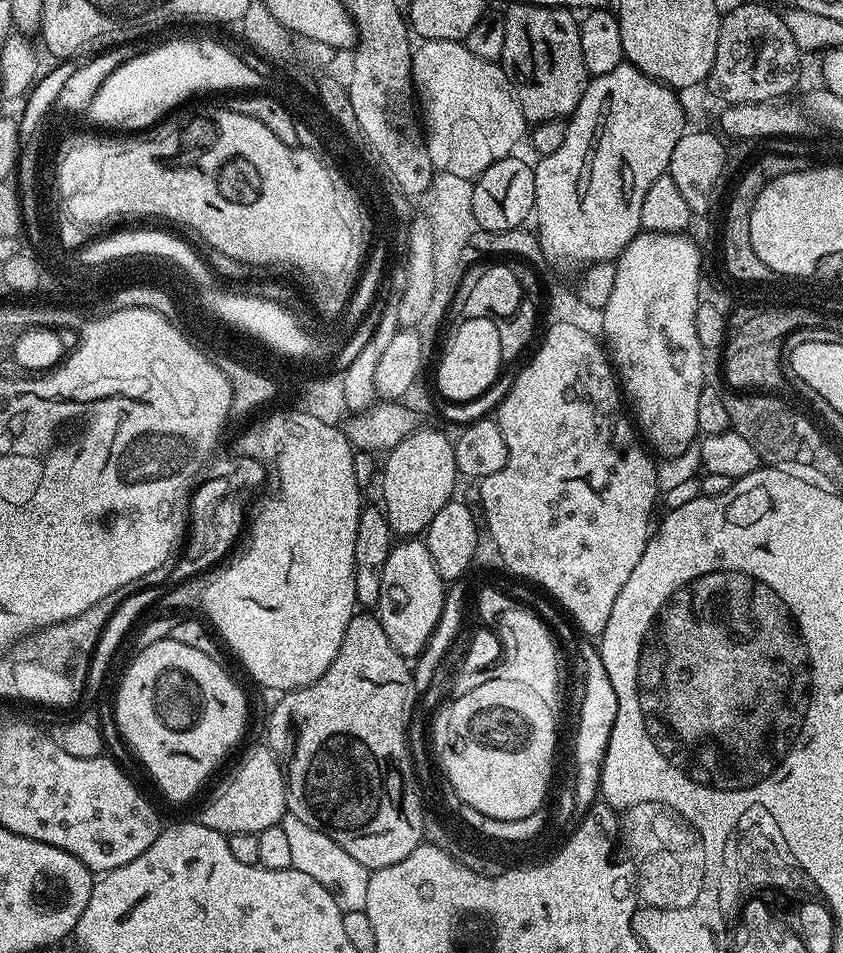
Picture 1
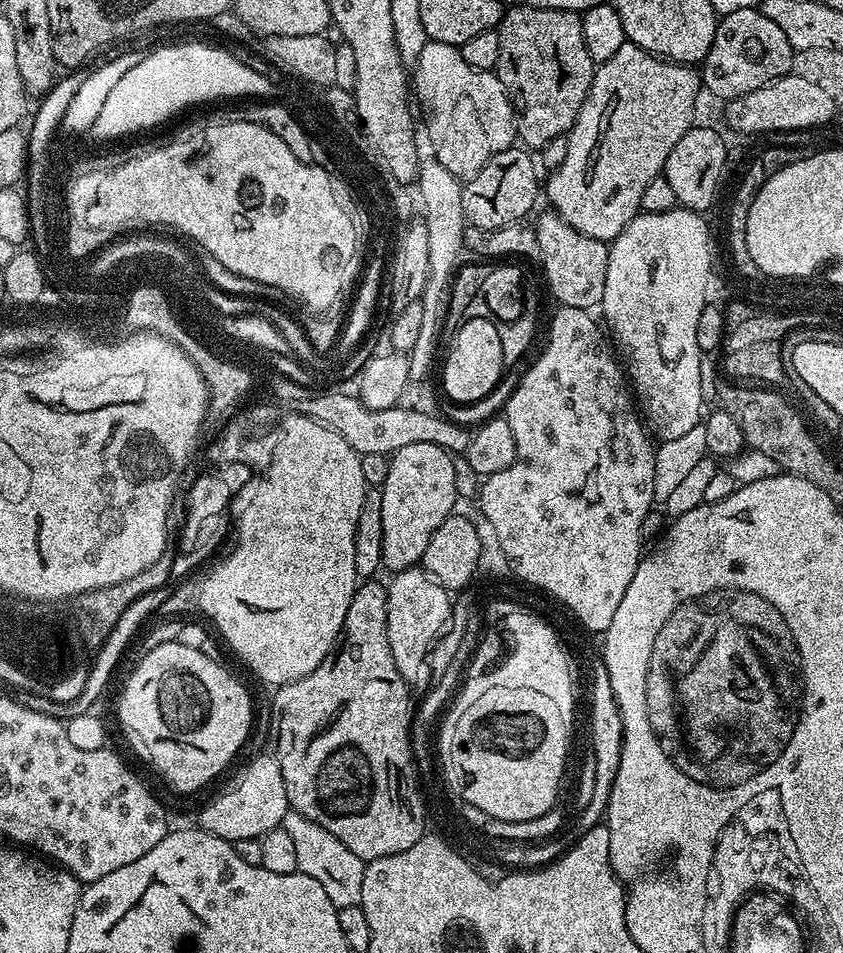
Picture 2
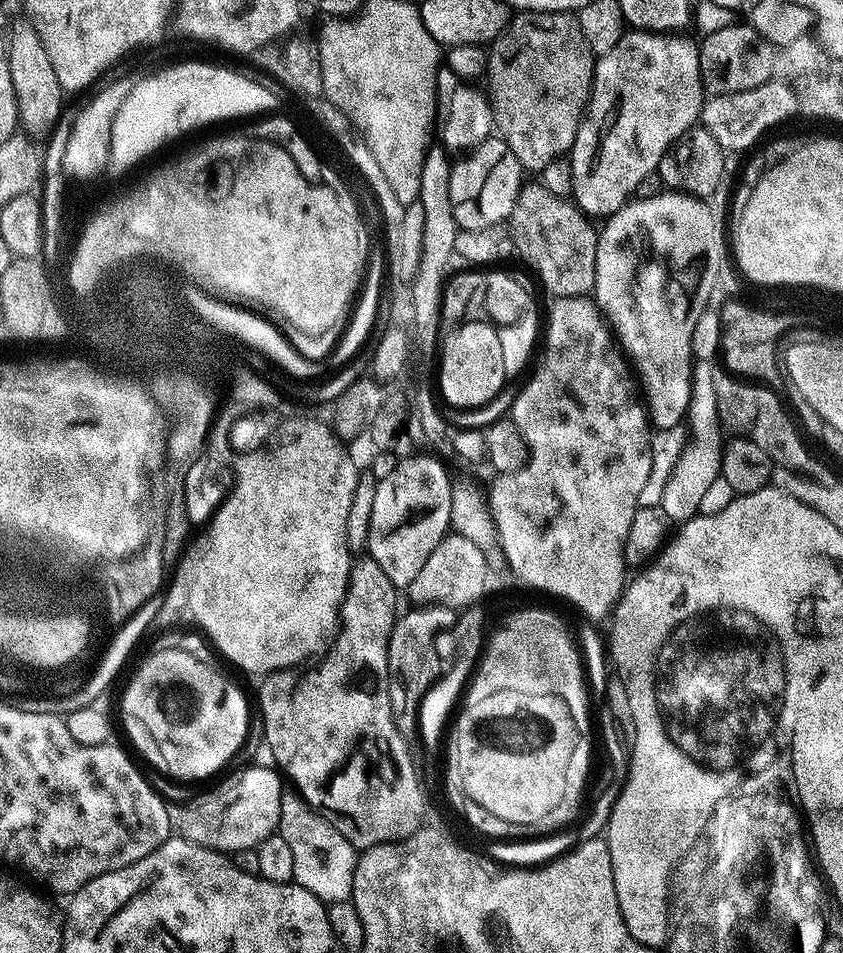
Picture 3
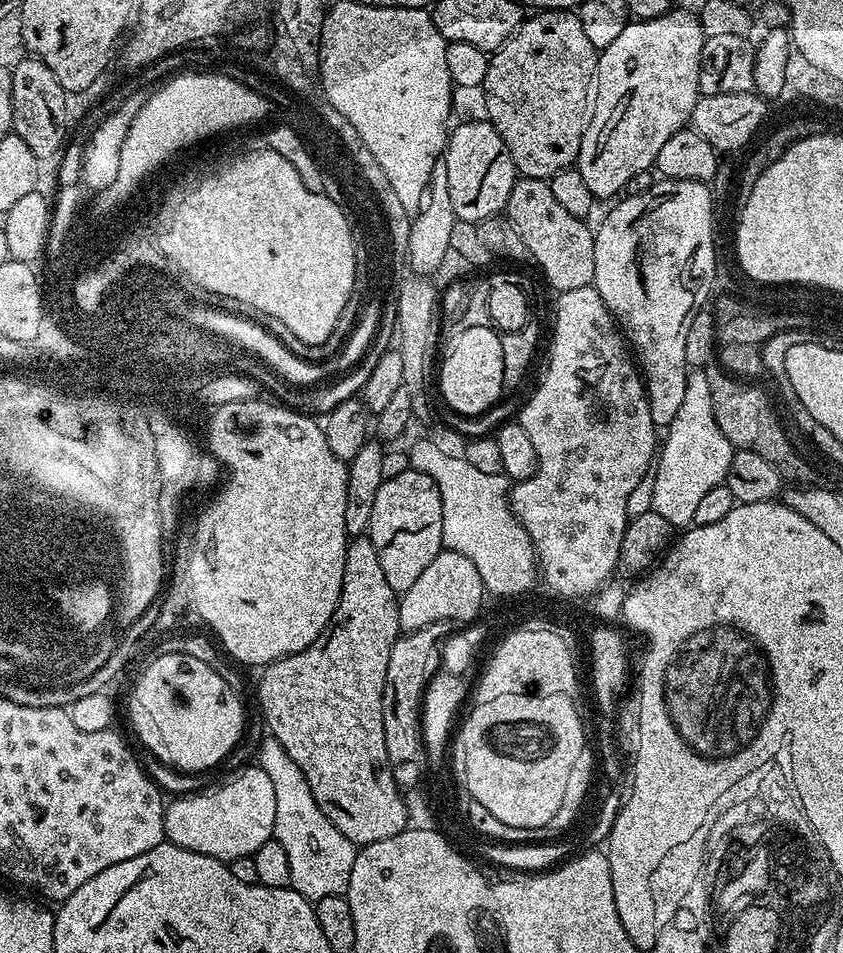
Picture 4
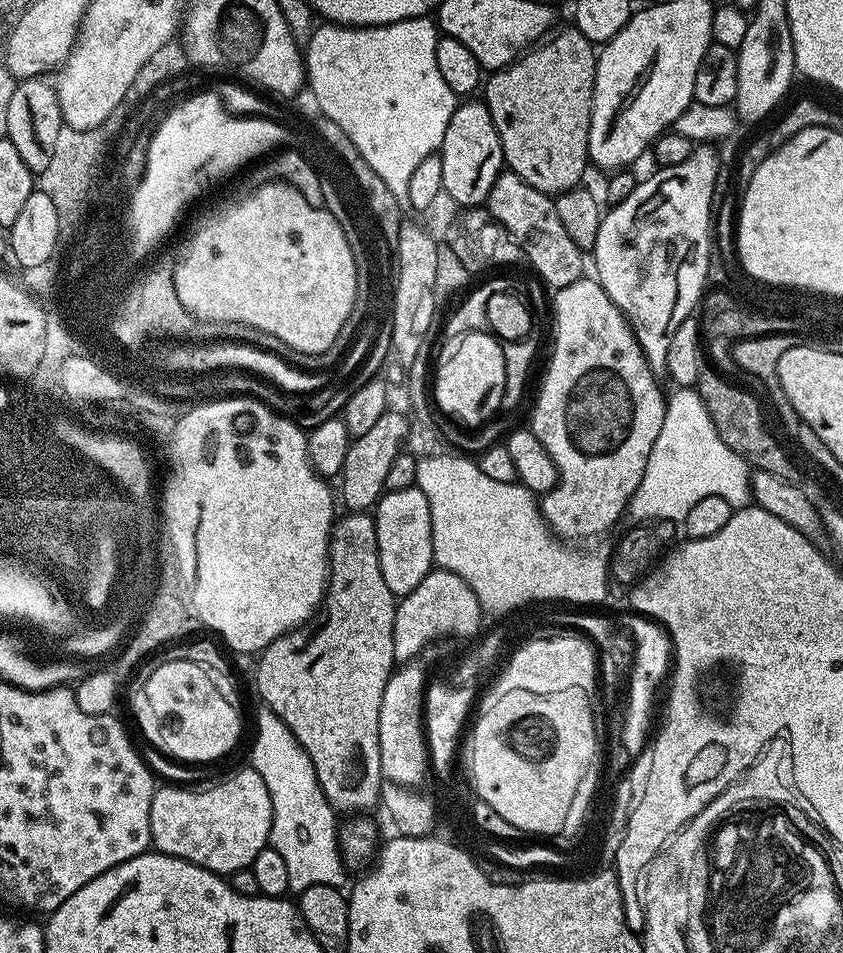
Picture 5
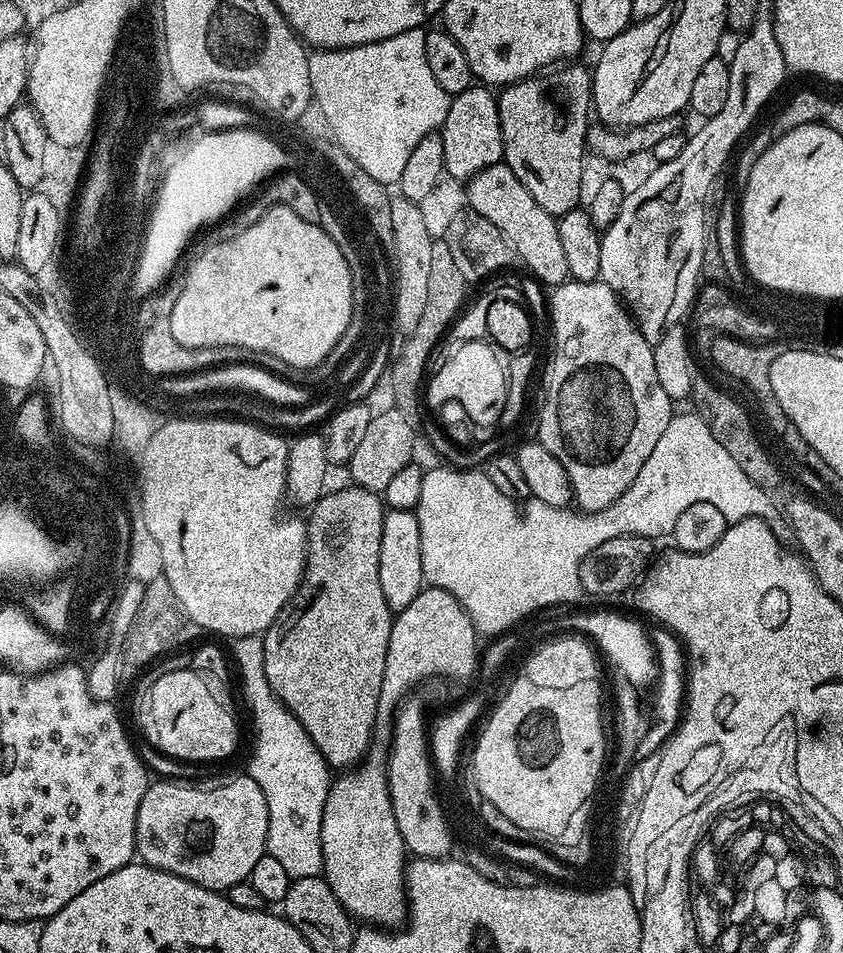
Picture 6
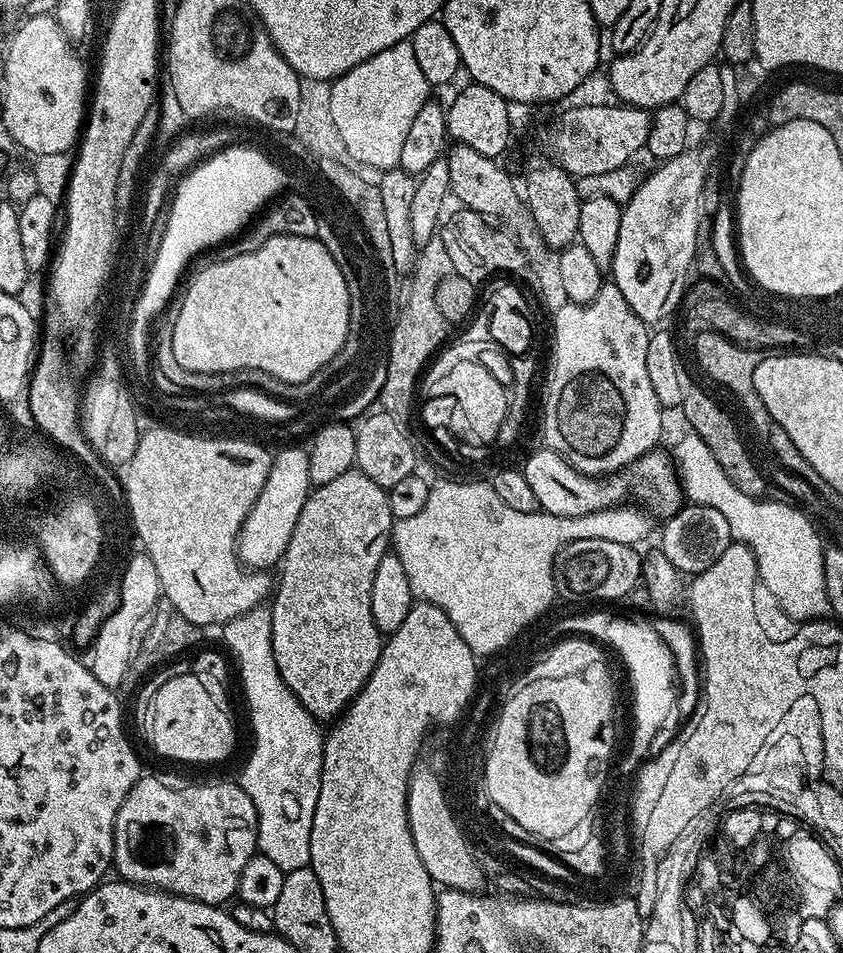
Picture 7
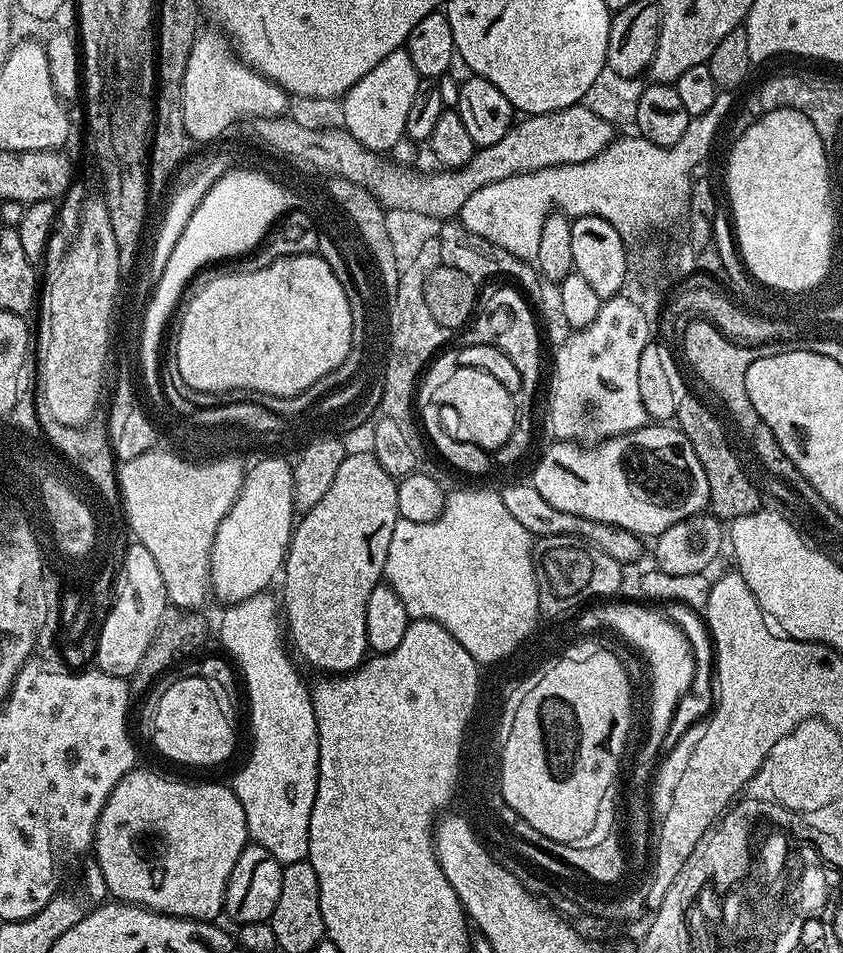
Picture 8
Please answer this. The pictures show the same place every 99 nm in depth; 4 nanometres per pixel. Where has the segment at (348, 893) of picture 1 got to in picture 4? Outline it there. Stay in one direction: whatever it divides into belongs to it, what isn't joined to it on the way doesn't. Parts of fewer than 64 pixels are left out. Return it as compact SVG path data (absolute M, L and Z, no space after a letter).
M271 738L261 742L258 766L266 770L270 782L274 782L276 817L272 835L282 842L290 861L291 888L313 902L327 896L344 896L350 882L350 870L354 870L357 845L352 844L326 814L322 814L318 802L314 802L314 794L310 794L306 774L298 770L294 758L286 754L279 742Z

